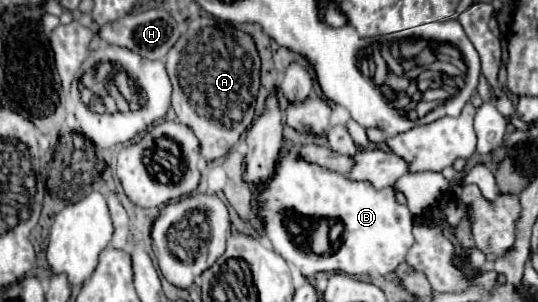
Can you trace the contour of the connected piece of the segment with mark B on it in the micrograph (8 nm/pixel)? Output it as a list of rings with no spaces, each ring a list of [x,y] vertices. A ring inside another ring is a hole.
[[[293,153],[279,159],[277,171],[259,191],[259,219],[263,221],[273,251],[297,267],[307,279],[313,279],[319,271],[343,271],[357,277],[377,271],[385,277],[405,261],[413,245],[413,215],[407,205],[395,201],[391,187],[377,191],[369,183],[353,183],[341,173],[305,163]],[[289,217],[299,217],[301,223],[287,221]],[[329,219],[343,223],[341,245],[331,253]]]

